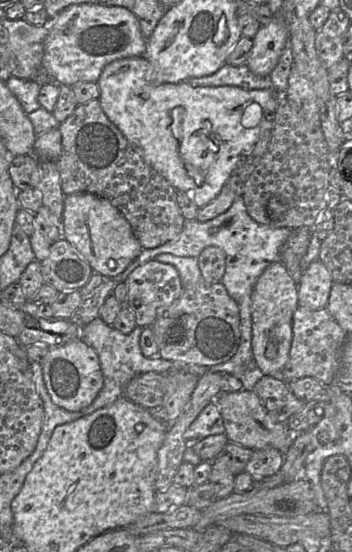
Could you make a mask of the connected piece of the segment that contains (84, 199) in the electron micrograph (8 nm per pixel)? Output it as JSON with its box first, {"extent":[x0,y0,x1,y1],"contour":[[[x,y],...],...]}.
{"extent":[62,192,143,279],"contour":[[[86,192],[64,197],[62,236],[89,263],[93,273],[100,274],[104,279],[121,275],[143,249],[131,225],[118,209],[107,199]]]}

